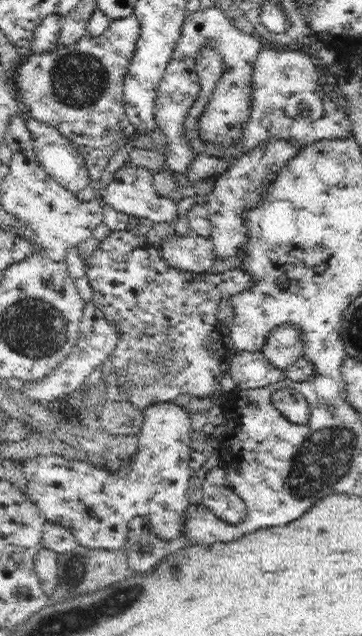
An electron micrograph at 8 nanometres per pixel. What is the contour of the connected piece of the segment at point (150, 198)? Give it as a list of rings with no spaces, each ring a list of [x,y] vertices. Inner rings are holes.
[[[119,164],[111,172],[104,186],[106,191],[101,197],[104,203],[114,207],[117,211],[137,217],[147,225],[165,223],[166,221],[175,222],[179,217],[176,202],[157,193],[153,183],[153,173],[148,169],[139,166],[131,167],[129,164]]]

